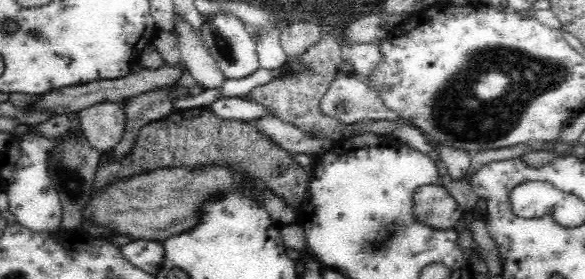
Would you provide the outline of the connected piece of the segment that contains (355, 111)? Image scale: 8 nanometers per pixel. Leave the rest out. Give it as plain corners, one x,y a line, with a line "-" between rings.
339,73
331,81
319,106
324,115
340,121
342,125
399,119
399,115
384,105
369,83
356,75
349,76

